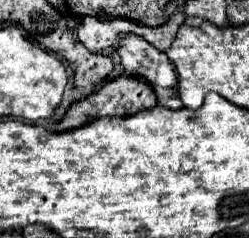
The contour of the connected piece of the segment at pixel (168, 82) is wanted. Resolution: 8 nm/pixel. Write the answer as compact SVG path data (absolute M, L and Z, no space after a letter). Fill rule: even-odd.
M127 34L117 48L121 56L121 64L127 76L143 78L155 92L157 102L165 108L183 108L177 90L177 78L173 68L161 66L163 62L171 62L165 52L159 52L155 46L145 42L139 36Z

